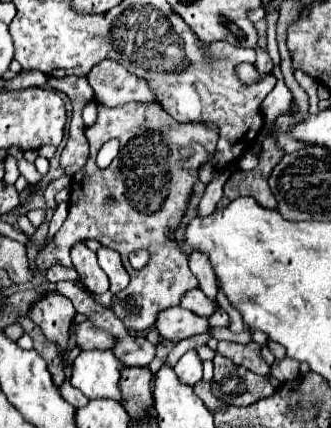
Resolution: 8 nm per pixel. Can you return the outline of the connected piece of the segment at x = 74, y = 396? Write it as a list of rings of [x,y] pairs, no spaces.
[[[65,381],[61,387],[59,387],[59,391],[61,391],[61,397],[67,401],[67,403],[71,403],[73,407],[81,407],[81,405],[87,405],[87,397],[79,391],[79,389],[75,389],[69,381]]]

